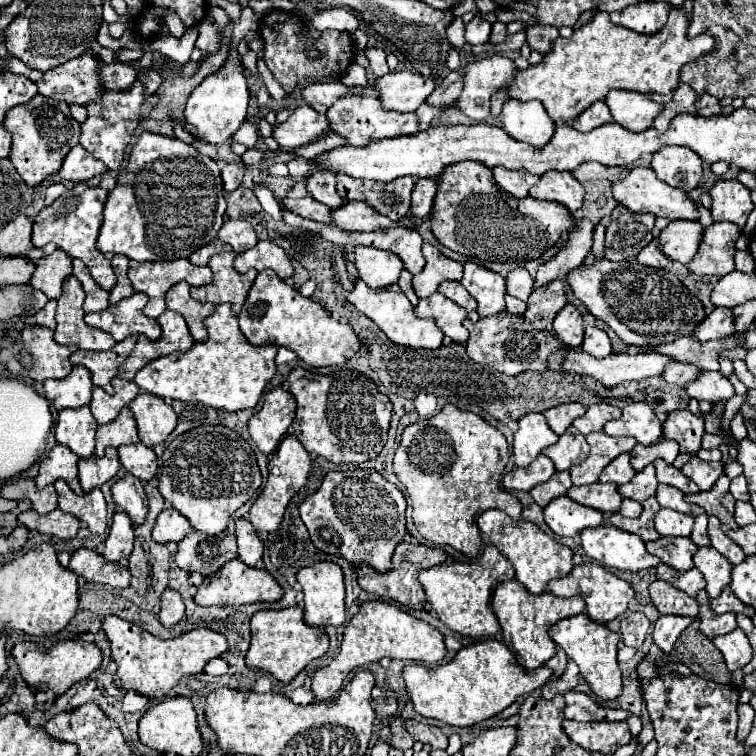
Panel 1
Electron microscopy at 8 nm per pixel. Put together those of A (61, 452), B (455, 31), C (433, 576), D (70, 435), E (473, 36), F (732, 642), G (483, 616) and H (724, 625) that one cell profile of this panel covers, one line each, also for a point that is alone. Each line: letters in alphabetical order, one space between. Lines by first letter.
A
B
C G
D
E
F
H

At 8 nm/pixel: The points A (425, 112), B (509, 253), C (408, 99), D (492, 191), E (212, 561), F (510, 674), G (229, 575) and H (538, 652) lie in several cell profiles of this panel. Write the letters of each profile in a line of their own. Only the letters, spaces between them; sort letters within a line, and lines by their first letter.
A
B D
C
E
F
G
H

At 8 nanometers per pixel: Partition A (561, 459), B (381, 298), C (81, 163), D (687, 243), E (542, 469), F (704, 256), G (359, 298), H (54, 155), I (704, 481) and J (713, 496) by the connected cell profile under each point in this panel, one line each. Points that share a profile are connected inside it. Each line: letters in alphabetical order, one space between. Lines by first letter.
A
B G
C
D
E
F
H
I
J

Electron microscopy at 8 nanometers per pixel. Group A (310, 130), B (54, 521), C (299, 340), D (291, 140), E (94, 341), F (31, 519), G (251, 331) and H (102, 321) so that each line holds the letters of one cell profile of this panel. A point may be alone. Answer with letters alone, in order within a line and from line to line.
A D
B F
C G
E
H

